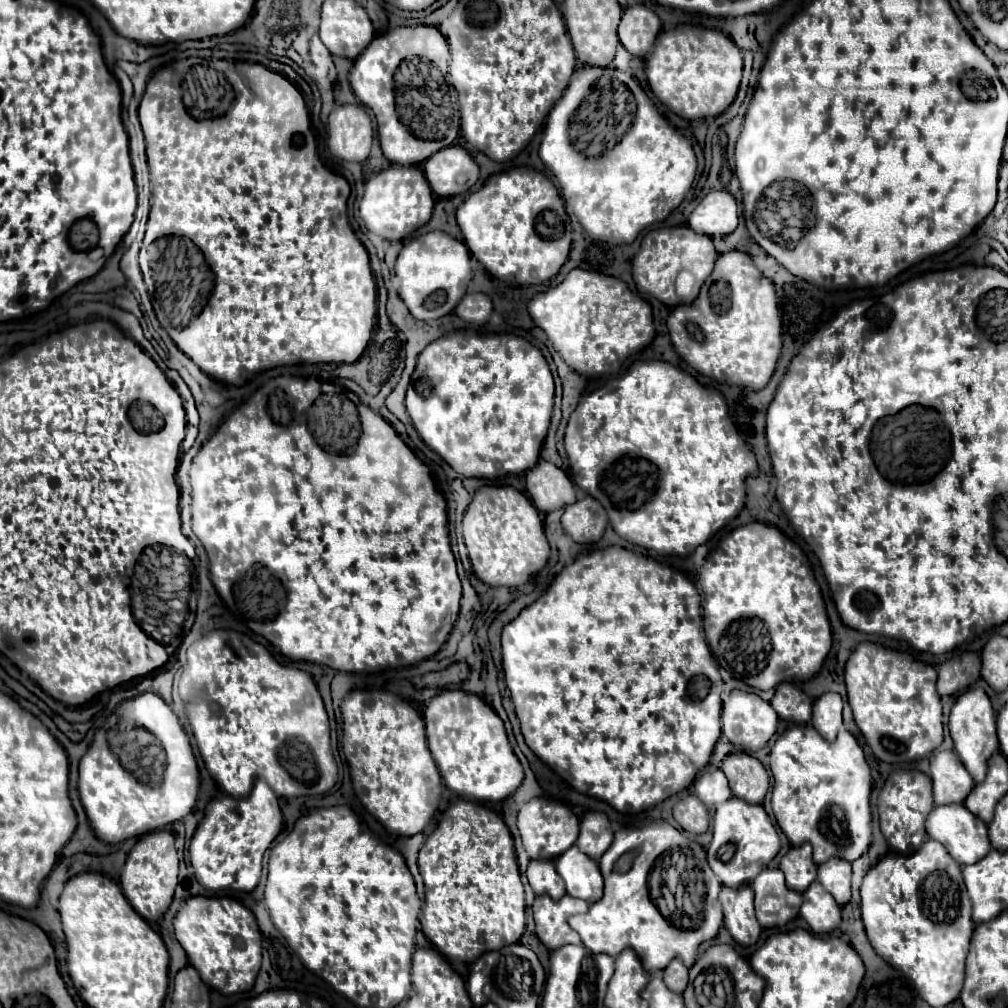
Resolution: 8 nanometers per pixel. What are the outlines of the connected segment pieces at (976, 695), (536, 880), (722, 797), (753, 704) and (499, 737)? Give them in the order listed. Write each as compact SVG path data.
M971 688L963 692L951 708L947 726L953 738L957 756L961 758L963 766L973 776L975 784L981 784L987 774L987 760L999 750L999 740L997 740L997 730L995 730L995 712L993 712L989 696L981 688Z
M531 860L527 878L535 894L547 894L553 900L565 896L565 882L557 874L553 860Z
M721 770L701 772L695 778L693 786L695 786L695 794L701 798L701 802L705 802L705 806L717 806L717 804L731 798L727 778L725 778L725 774Z
M733 690L727 698L727 702L723 704L721 722L723 722L723 736L731 744L735 744L739 750L745 750L745 752L757 752L775 734L779 716L773 710L773 706L769 702L765 702L763 698L759 698L757 694L749 694L749 692L743 692L743 690Z
M443 690L425 708L427 744L447 788L473 800L499 802L523 782L523 766L515 756L503 720L479 696L463 690Z

